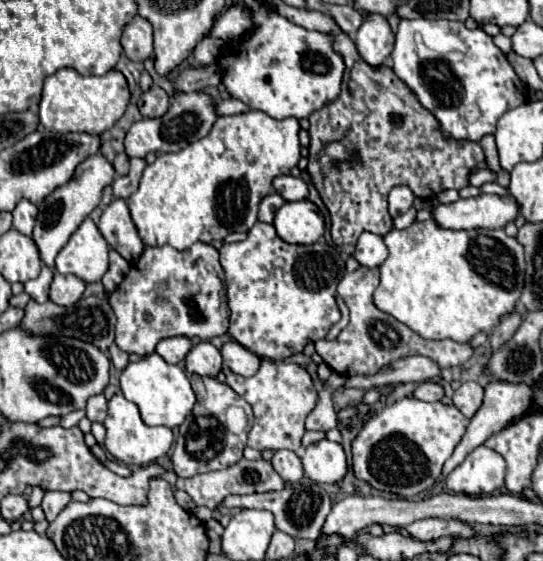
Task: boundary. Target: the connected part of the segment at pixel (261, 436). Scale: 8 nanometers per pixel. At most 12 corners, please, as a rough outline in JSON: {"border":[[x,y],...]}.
{"border":[[261,360],[227,384],[255,414],[247,446],[299,452],[319,398],[309,372]]}

